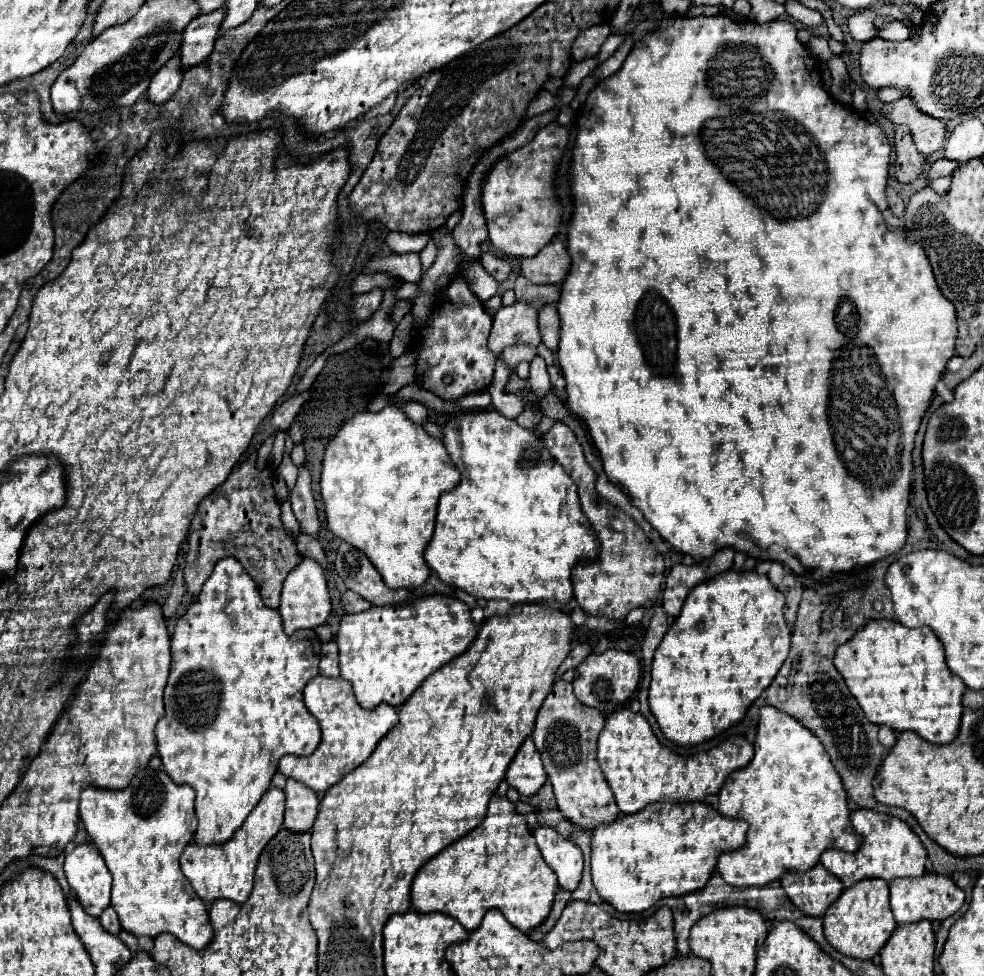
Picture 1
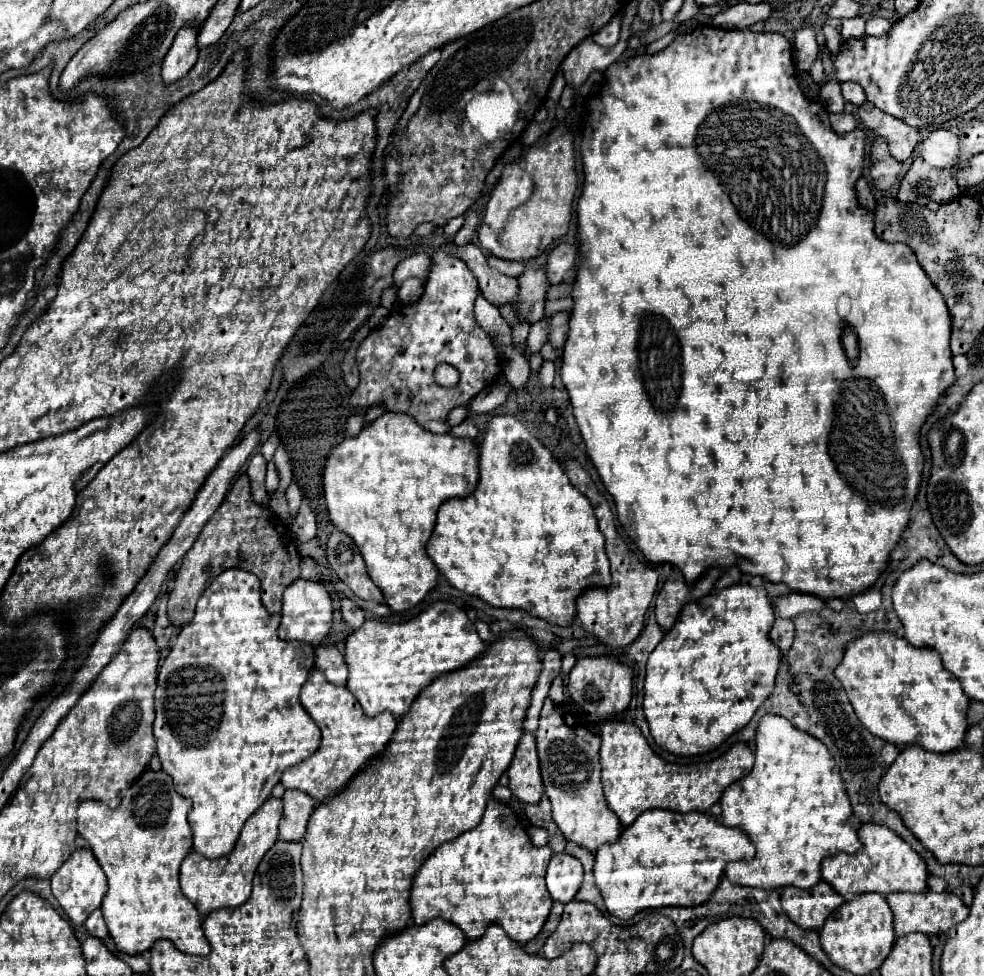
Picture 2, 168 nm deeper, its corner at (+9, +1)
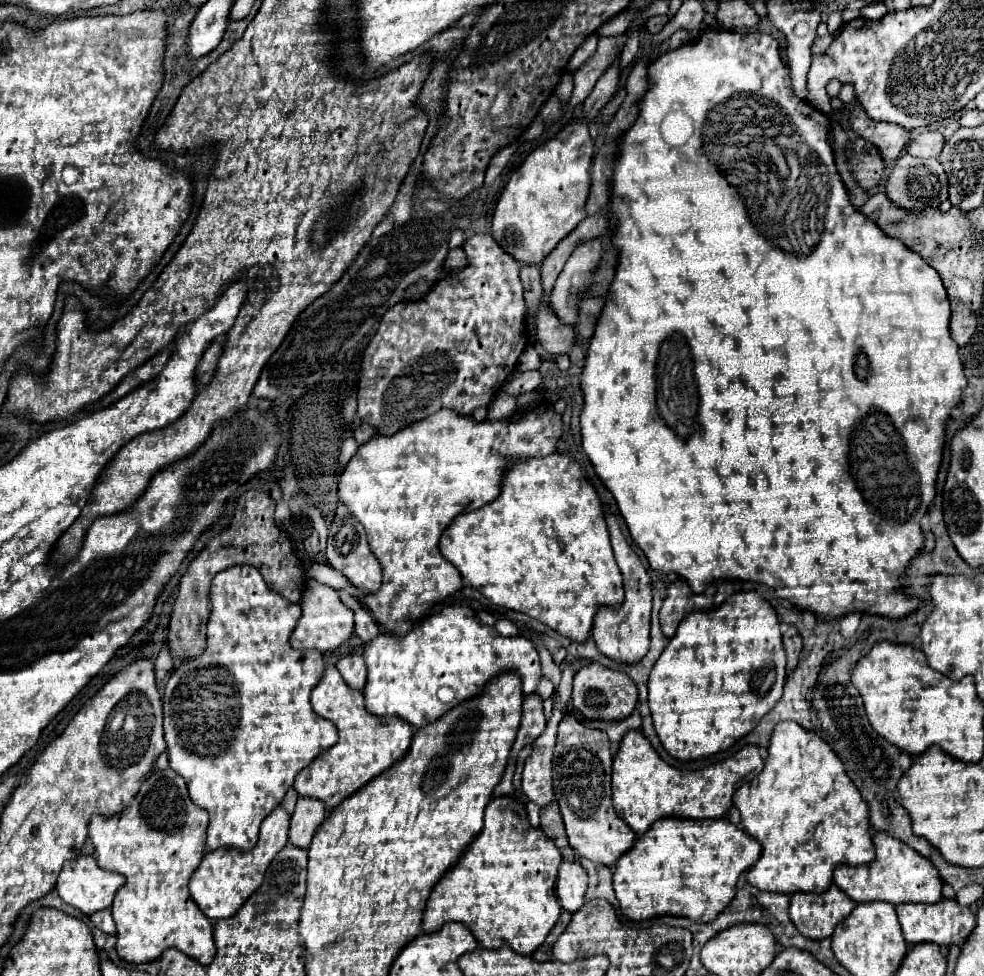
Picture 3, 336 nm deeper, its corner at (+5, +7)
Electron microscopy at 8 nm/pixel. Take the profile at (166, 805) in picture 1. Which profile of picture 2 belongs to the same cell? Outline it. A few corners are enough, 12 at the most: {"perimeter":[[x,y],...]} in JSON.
{"perimeter":[[146,769],[116,809],[82,801],[78,833],[108,877],[122,953],[170,939],[208,955],[178,869],[190,799]]}

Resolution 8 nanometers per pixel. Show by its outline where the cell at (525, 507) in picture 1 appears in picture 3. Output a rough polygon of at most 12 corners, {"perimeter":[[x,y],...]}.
{"perimeter":[[568,453],[514,461],[440,551],[584,643],[622,575]]}

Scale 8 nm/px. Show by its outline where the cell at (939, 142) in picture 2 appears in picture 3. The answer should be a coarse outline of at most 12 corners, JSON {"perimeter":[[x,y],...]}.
{"perimeter":[[922,131],[908,141],[914,157],[938,157],[944,137]]}

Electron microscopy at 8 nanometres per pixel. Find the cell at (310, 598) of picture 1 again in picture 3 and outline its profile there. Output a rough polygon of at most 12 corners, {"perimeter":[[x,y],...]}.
{"perimeter":[[308,581],[294,649],[334,651],[354,631],[338,593]]}

